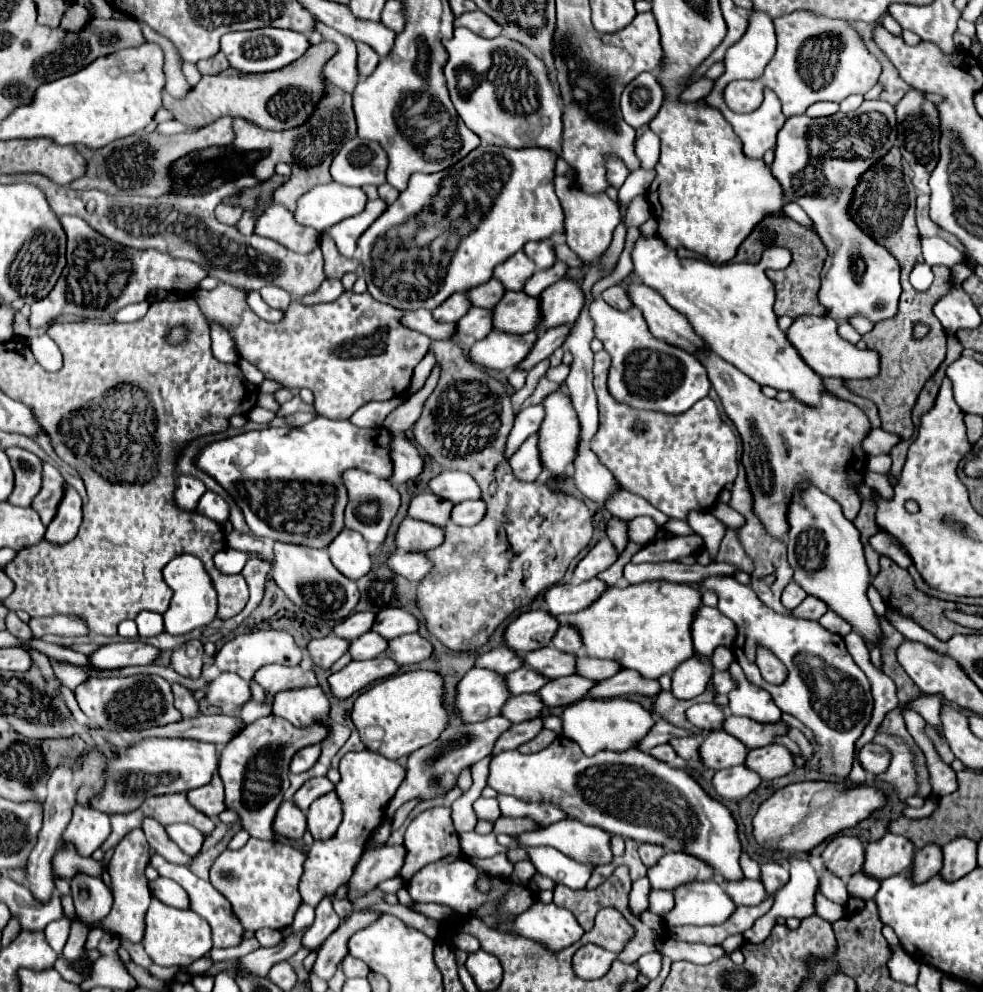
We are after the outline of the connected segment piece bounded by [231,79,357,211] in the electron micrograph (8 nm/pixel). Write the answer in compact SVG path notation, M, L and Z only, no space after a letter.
M325 79L325 85L329 87L327 93L315 105L313 115L307 119L307 123L303 123L301 127L285 129L285 131L265 131L245 119L233 119L235 121L235 143L231 143L231 147L243 149L243 151L271 149L271 153L279 155L281 161L291 163L289 181L281 185L273 195L273 203L283 205L289 211L295 209L297 199L303 193L307 193L311 187L331 183L331 175L329 175L331 159L339 153L339 149L343 147L343 143L347 143L347 139L353 139L357 135L355 115L351 109L351 95L339 89L337 85L333 85L329 79Z

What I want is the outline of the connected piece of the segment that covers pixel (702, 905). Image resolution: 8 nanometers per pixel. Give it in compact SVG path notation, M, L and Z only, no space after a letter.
M717 881L687 883L673 891L675 909L665 917L669 927L675 925L719 925L735 913L735 901Z

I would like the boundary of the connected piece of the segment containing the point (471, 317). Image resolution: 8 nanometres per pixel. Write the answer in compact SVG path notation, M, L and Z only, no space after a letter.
M471 307L465 317L461 317L455 325L457 335L471 335L475 339L483 339L491 331L491 309Z

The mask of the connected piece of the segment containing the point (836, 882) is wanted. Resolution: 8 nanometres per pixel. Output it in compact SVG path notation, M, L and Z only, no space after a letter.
M823 869L823 875L821 875L819 889L829 901L833 901L837 905L847 905L847 887L845 887L845 883L839 877L825 871L825 869Z

